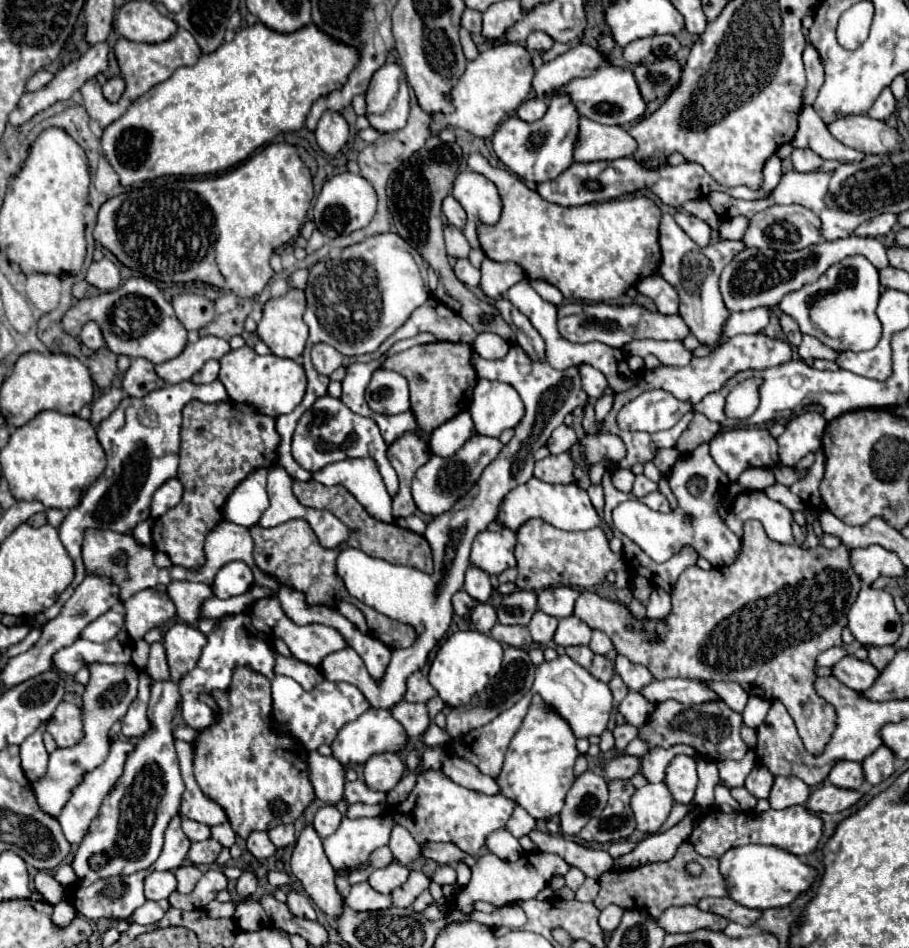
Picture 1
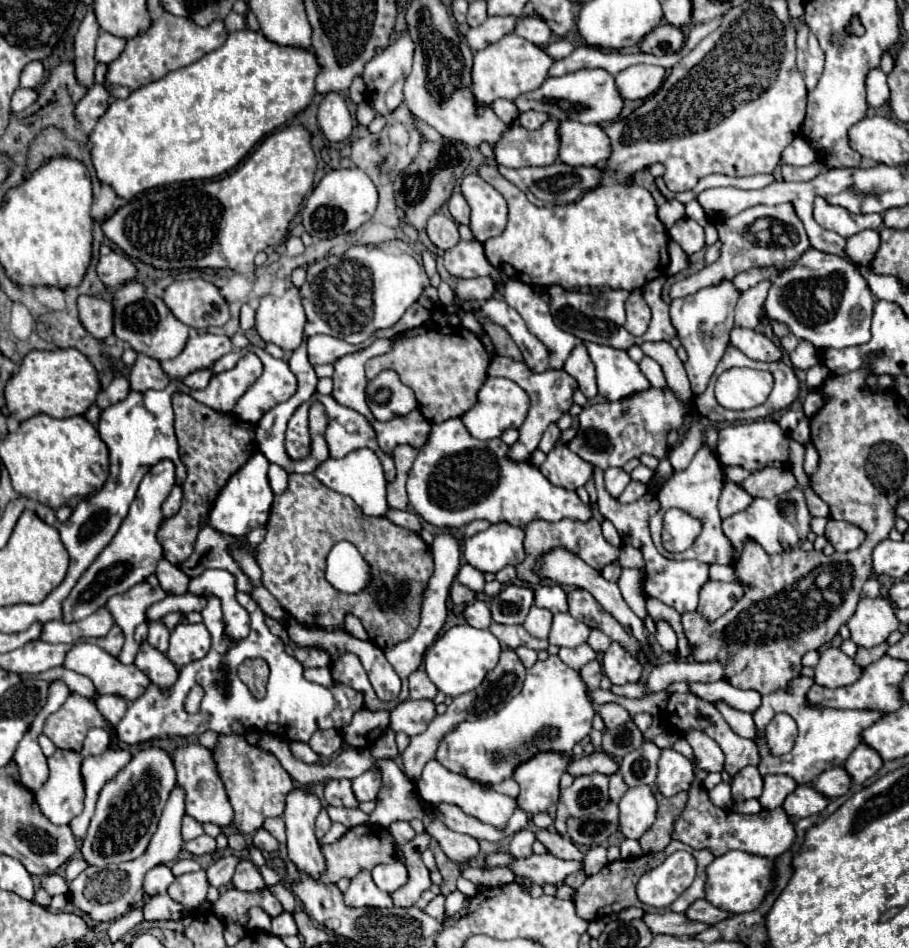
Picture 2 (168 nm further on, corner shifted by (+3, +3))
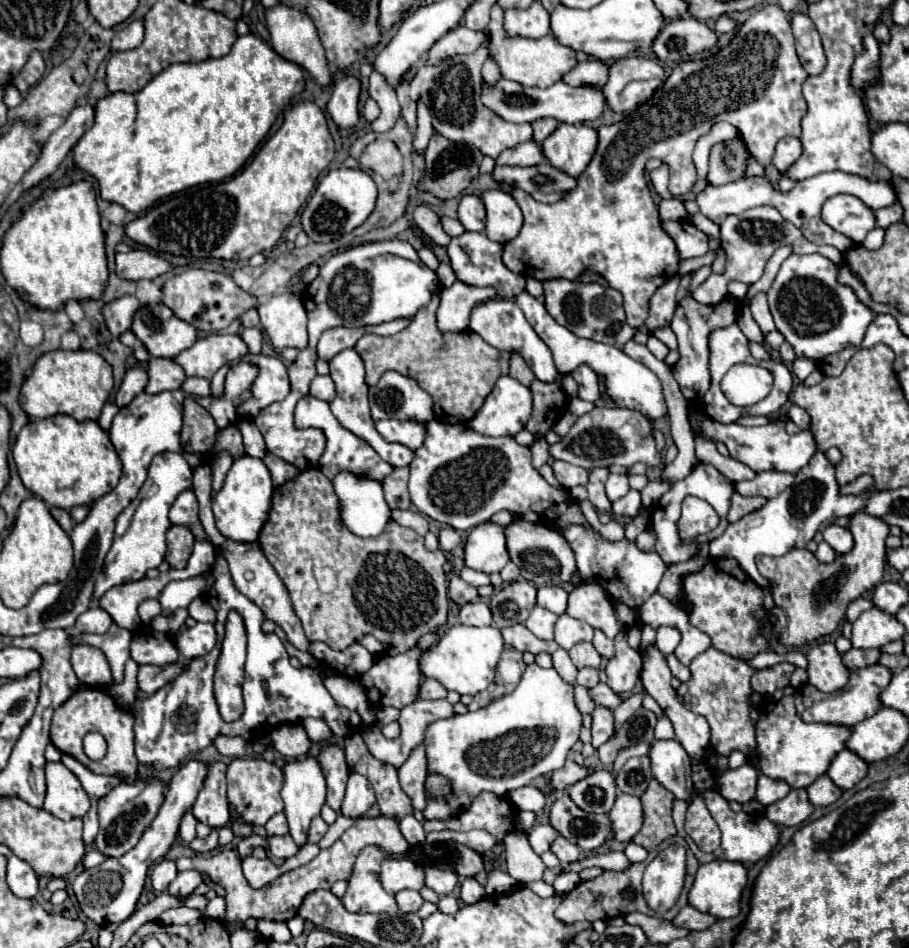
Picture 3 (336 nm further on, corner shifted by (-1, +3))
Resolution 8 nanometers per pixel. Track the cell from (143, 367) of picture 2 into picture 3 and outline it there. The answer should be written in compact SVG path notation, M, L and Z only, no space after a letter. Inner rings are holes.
M150 359L148 377L150 377L150 381L148 381L146 393L156 395L162 391L178 389L184 383L186 373L174 359Z

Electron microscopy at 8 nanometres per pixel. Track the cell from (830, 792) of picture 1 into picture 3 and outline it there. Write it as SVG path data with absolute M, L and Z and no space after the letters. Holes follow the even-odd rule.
M792 789L784 799L768 805L764 815L778 827L796 827L810 817L812 809L806 789Z

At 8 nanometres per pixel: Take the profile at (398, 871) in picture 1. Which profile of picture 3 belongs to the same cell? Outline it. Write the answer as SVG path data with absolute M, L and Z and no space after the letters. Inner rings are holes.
M388 859L382 863L382 873L380 873L382 887L390 893L396 895L402 889L422 889L424 887L424 871L420 865L408 859Z

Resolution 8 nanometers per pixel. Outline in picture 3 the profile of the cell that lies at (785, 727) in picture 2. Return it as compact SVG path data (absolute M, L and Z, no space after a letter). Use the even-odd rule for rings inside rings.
M708 649L706 653L698 655L690 663L692 677L682 683L676 693L684 707L688 707L692 713L700 713L706 717L710 725L710 747L718 755L730 755L734 749L740 749L744 755L756 749L754 741L754 723L750 719L750 677L756 673L748 663L738 661L734 657L726 657L724 653L718 653L716 649Z

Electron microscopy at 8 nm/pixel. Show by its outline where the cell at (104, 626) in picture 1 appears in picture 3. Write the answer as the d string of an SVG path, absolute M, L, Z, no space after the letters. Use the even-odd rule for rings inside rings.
M92 607L86 613L82 613L76 625L72 629L66 629L66 633L70 633L70 637L80 635L80 633L106 633L110 625L112 625L110 615L100 607Z

